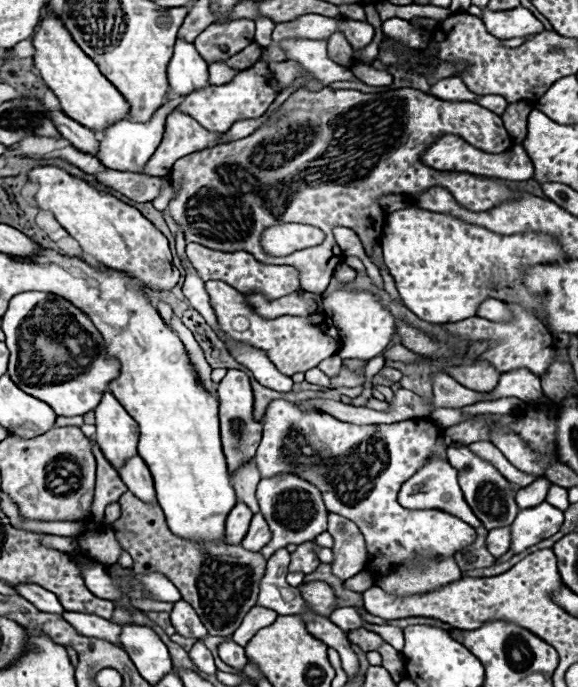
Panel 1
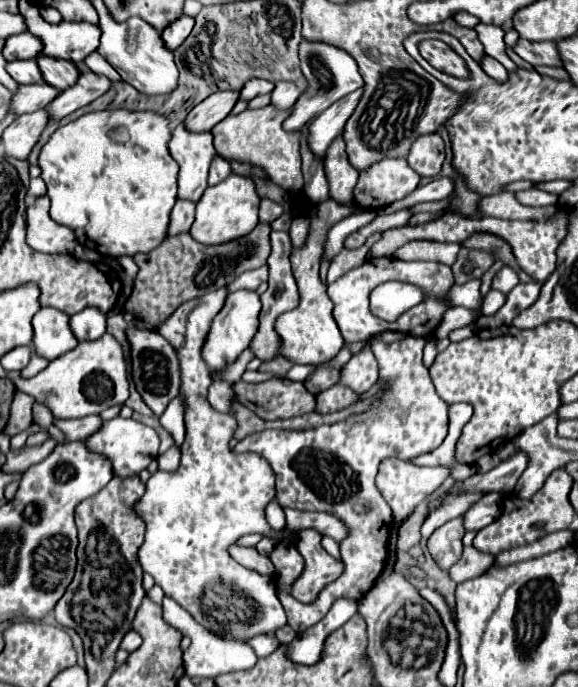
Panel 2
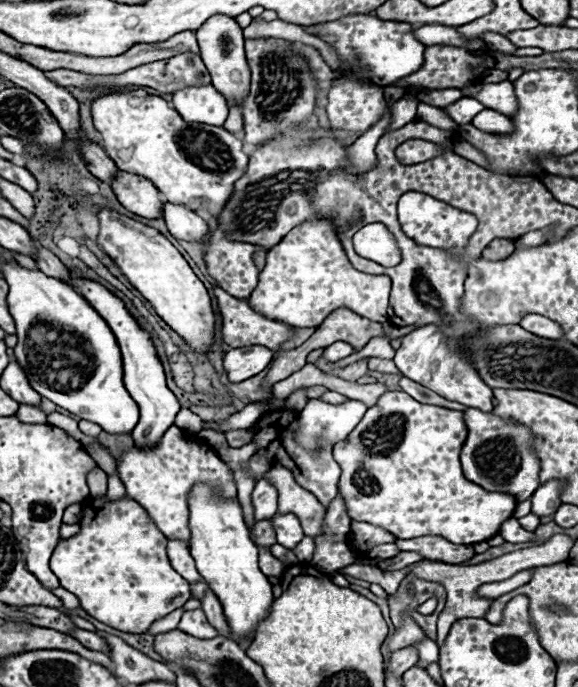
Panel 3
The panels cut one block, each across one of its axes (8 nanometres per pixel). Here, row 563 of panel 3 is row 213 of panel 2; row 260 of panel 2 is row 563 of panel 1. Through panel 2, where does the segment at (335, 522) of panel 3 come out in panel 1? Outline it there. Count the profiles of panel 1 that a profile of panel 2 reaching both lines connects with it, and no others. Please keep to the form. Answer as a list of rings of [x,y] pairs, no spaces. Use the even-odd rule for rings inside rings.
[[[314,542],[300,544],[292,552],[292,562],[290,562],[290,572],[302,572],[302,574],[312,574],[320,566],[318,556],[314,554]]]

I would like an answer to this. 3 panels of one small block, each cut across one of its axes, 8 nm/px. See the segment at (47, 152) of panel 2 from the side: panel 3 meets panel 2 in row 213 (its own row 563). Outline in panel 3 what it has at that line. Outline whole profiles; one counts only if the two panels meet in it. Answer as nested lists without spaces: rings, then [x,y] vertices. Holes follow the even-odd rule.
[[[106,494],[90,496],[86,502],[82,502],[82,512],[84,516],[80,520],[80,532],[72,538],[62,538],[50,558],[50,568],[58,576],[60,586],[78,596],[82,610],[116,630],[144,634],[152,622],[164,618],[190,600],[190,584],[170,566],[166,536],[158,530],[158,526],[154,526],[138,502],[130,500],[128,496],[114,502],[108,500]]]

